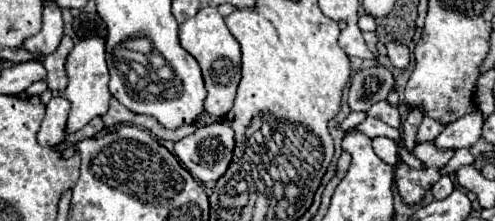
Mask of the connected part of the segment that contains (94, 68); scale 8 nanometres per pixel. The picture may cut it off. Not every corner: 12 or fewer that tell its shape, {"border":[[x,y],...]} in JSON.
{"border":[[90,36],[66,62],[68,132],[106,114],[106,40]]}

